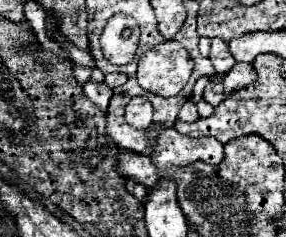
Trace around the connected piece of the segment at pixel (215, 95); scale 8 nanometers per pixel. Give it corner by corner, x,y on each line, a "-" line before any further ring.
209,81
207,87
205,87
205,93
203,93
203,99
209,105
217,107
225,99
225,95
223,95
223,83
221,81

